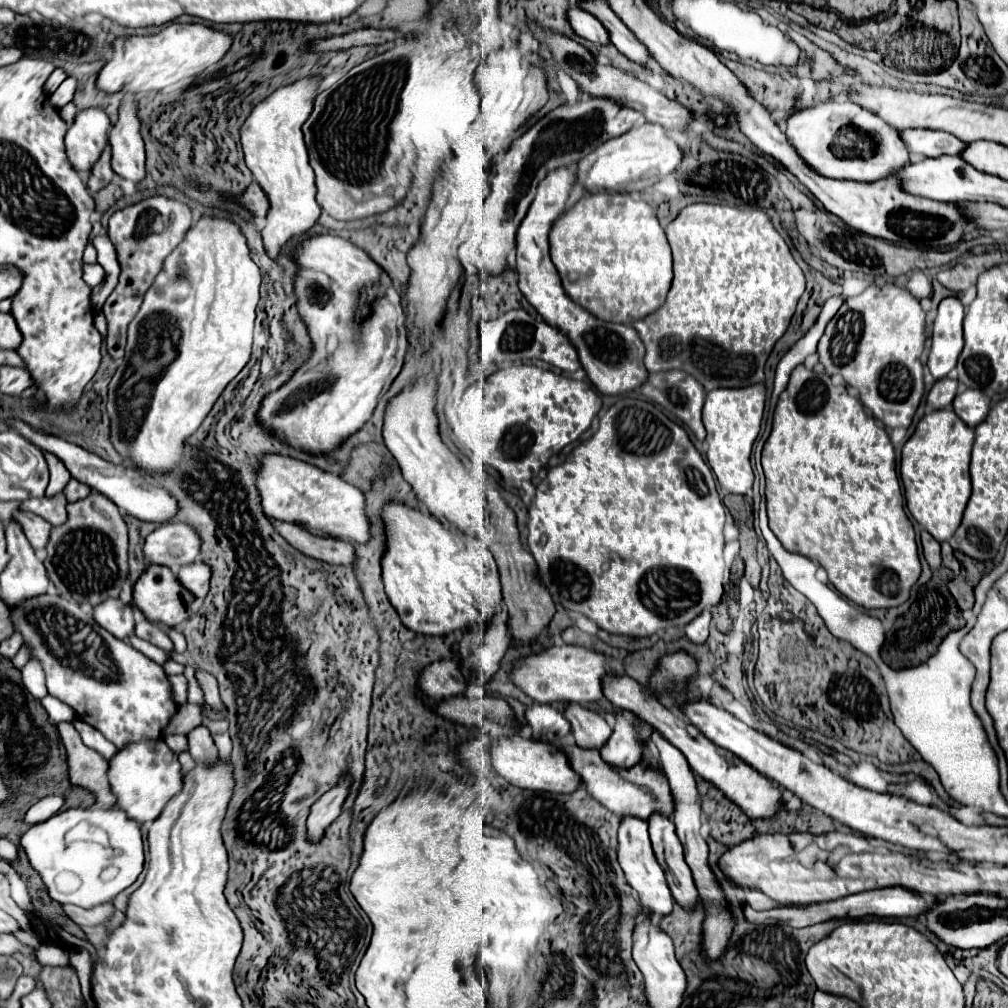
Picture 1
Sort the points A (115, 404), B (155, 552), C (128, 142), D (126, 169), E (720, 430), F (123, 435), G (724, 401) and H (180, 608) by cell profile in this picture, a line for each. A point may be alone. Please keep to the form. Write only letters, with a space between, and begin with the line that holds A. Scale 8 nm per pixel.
A F
B
C D
E G
H

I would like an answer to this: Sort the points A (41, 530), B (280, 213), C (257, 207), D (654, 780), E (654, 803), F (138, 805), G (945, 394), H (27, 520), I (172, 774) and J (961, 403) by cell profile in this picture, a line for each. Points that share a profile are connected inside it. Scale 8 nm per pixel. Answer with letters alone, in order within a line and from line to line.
A H
B
C
D E
F I
G
J

